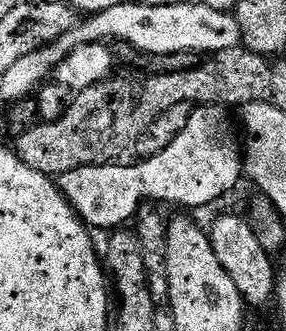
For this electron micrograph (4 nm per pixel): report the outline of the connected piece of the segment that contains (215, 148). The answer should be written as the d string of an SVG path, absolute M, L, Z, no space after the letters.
M197 105L190 116L188 122L186 122L186 127L182 130L182 133L178 134L177 138L174 138L174 142L162 150L161 154L156 154L154 156L145 157L143 160L137 161L138 164L132 164L130 166L122 166L123 163L113 162L111 164L99 164L98 166L84 166L78 167L76 170L66 171L61 176L57 177L57 184L60 188L60 192L63 193L64 197L70 202L72 208L75 210L77 216L91 229L97 230L96 228L102 228L106 231L116 230L123 227L124 222L128 223L135 217L136 213L140 210L143 202L157 202L163 204L162 202L168 202L170 204L178 204L180 206L188 206L190 208L198 208L200 206L206 206L230 193L238 184L239 180L243 179L243 153L240 145L240 140L236 131L229 120L230 116L228 114L229 109L223 105Z

